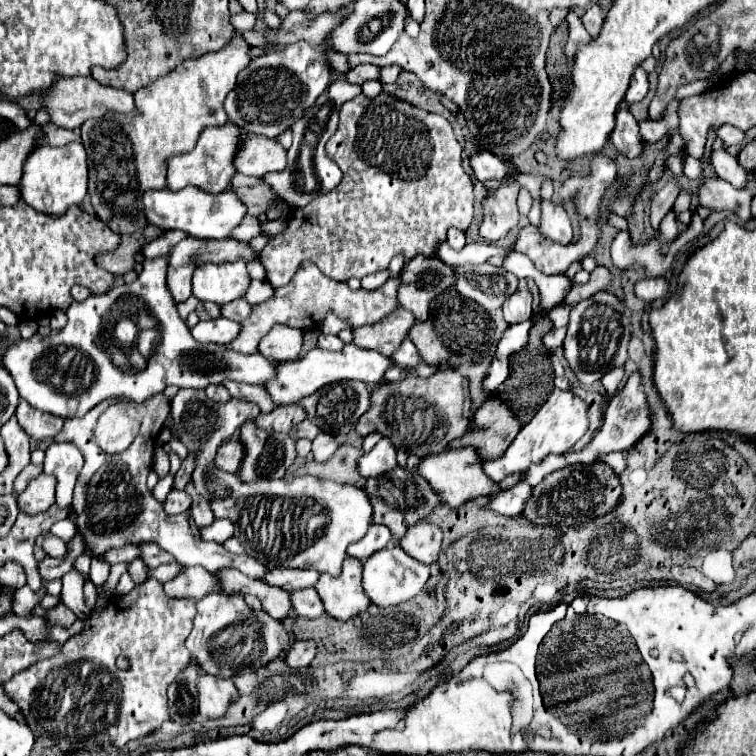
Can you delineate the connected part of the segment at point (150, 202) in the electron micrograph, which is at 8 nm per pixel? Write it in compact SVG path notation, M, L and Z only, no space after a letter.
M185 187L181 191L151 189L143 193L143 213L147 223L159 229L179 229L197 239L227 239L231 229L245 217L245 205L231 191L213 195L197 187Z

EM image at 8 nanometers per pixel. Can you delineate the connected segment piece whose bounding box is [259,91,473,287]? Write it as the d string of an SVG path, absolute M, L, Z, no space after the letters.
M387 91L373 99L361 93L347 101L339 113L339 127L327 141L327 153L341 167L343 179L335 189L313 199L307 207L295 209L285 231L269 239L259 255L267 281L275 287L289 283L305 259L311 259L327 277L347 281L389 267L399 251L403 251L407 259L415 255L435 255L435 247L445 239L449 227L467 231L473 219L473 181L463 169L461 151L449 121L439 113L415 107Z

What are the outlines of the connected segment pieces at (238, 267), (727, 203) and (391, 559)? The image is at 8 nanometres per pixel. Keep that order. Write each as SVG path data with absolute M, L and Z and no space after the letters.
M245 261L235 263L197 263L193 273L193 295L199 301L213 301L223 305L245 295L251 277L247 273Z
M705 177L697 187L697 197L699 197L699 203L703 207L709 207L711 211L729 209L737 213L741 221L751 219L751 213L749 213L751 193L745 189L735 189L733 185L729 185L719 177Z
M399 545L381 549L363 561L363 589L373 605L389 607L413 599L429 579L429 565L413 561Z

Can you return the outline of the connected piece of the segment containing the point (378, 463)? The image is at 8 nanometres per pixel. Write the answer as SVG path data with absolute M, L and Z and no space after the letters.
M383 437L371 451L367 451L359 463L357 463L357 469L359 473L367 479L367 477L379 477L381 473L387 473L391 471L397 461L395 461L395 447L391 445L391 441L387 437Z

